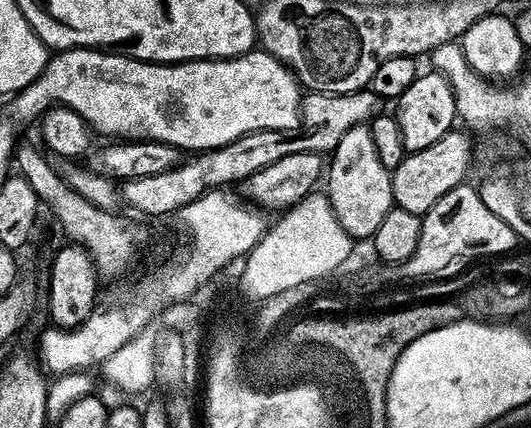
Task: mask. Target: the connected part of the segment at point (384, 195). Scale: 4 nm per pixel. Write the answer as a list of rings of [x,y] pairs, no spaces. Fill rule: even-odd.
[[[367,125],[354,128],[342,136],[342,144],[332,151],[330,165],[326,170],[326,193],[332,203],[332,211],[336,214],[338,224],[357,243],[375,239],[378,228],[386,216],[394,209],[394,188],[392,187],[392,171],[382,164],[378,157],[378,148],[374,145],[374,136]]]

